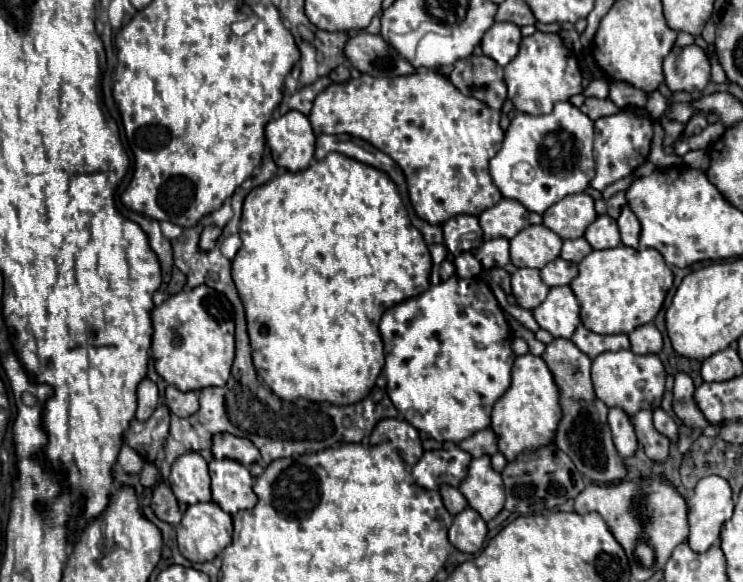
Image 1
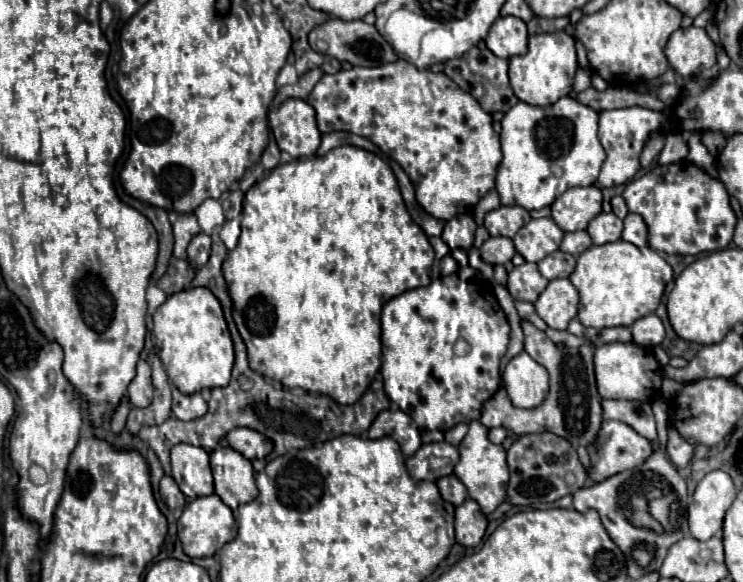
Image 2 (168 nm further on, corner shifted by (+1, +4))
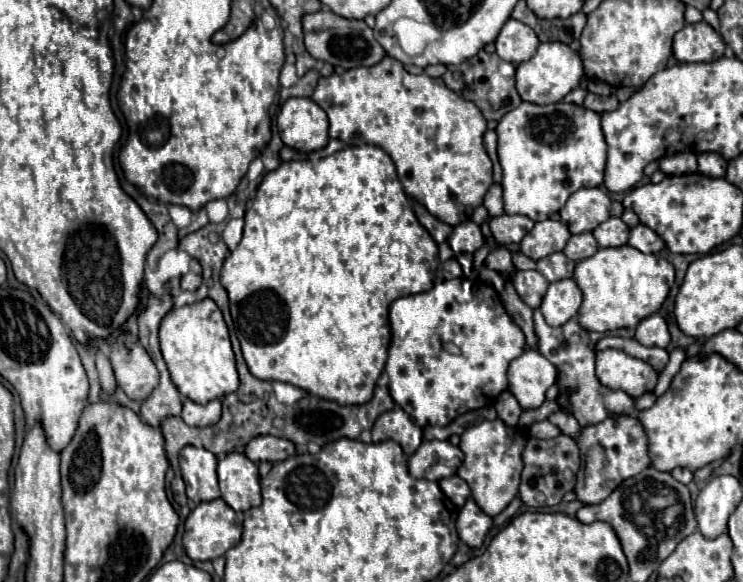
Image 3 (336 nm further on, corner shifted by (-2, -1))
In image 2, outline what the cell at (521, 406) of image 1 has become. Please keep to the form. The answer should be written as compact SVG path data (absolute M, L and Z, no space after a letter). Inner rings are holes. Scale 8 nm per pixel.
M524 350L504 368L504 390L516 408L536 408L548 394L548 372Z

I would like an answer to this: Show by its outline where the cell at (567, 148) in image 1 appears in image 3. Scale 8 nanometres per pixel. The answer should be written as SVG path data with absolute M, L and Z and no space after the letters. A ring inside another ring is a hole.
M521 103L497 125L497 155L503 169L503 203L505 213L527 215L533 221L545 221L557 213L571 193L583 187L599 187L603 183L603 171L607 161L607 143L601 131L601 117L595 111L589 111L575 103L551 103L551 105L533 105Z

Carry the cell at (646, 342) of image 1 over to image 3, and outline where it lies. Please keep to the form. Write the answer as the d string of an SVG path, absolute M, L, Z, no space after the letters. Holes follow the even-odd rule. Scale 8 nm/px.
M655 313L637 325L635 339L647 347L667 347L671 341L671 335L665 319L659 313Z

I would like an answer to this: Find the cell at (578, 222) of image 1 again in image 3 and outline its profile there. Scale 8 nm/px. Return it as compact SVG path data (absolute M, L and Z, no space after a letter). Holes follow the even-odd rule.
M585 187L571 195L559 215L571 233L585 233L593 231L599 223L607 221L609 211L611 199L599 187Z

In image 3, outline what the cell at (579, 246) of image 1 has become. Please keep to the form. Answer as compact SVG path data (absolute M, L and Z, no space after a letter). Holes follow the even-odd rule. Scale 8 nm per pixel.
M579 233L579 235L571 235L571 239L567 241L563 253L573 259L573 261L583 261L591 255L595 255L595 251L599 249L593 233Z

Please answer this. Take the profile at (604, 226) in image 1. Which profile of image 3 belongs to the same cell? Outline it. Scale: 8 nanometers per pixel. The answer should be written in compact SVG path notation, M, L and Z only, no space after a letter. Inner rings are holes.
M609 217L593 231L599 247L621 247L627 245L629 227L619 217Z

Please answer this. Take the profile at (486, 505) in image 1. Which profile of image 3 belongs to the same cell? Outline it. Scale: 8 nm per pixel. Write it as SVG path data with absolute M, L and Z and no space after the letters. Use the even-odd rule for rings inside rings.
M499 417L495 421L481 421L477 425L471 425L461 433L459 449L465 457L457 475L469 483L475 503L491 517L499 515L517 495L519 475L523 471L521 455L527 439L527 429L509 427Z

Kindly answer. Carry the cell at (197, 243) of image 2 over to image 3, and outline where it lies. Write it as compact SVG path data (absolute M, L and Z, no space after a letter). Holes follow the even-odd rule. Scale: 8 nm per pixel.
M193 259L193 261L191 261L189 273L181 277L181 289L193 293L193 291L199 289L199 285L201 285L201 265Z

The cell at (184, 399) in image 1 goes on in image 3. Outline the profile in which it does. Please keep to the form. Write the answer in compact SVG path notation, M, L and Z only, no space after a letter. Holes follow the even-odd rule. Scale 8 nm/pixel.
M187 399L183 403L183 421L189 425L189 427L209 427L209 425L215 425L219 421L219 415L221 415L221 401L219 399L213 399L205 405L199 405L191 399Z

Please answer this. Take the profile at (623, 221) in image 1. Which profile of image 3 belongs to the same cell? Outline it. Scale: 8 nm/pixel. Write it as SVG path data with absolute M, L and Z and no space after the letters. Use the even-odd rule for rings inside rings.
M639 223L637 227L631 229L631 237L629 237L629 245L639 249L641 253L659 253L665 247L665 241L647 225Z

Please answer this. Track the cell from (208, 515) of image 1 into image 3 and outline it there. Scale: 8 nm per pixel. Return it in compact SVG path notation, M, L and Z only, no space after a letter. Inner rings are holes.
M223 499L199 503L187 517L185 521L185 533L183 533L183 545L187 555L193 561L209 561L223 557L227 549L235 547L241 539L241 527L235 521L235 511L223 503Z

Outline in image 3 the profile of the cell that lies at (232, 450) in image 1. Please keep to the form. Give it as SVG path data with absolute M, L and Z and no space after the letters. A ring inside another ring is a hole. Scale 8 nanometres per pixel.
M259 435L249 441L245 447L245 455L251 461L283 461L291 455L295 455L295 445L289 439L279 439L273 435Z

